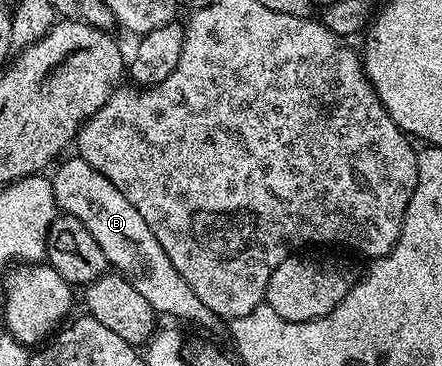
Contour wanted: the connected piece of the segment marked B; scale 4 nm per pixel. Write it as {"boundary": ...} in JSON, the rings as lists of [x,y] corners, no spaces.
{"boundary":[[[78,156],[65,161],[51,176],[51,192],[56,207],[64,214],[71,214],[85,224],[93,235],[93,240],[101,247],[108,265],[123,274],[135,270],[131,276],[137,292],[145,297],[157,314],[167,314],[187,322],[203,326],[211,332],[226,331],[227,324],[211,308],[197,298],[193,288],[173,267],[173,262],[166,256],[164,248],[157,241],[157,236],[149,229],[137,208],[122,196],[121,192],[101,172]]]}

